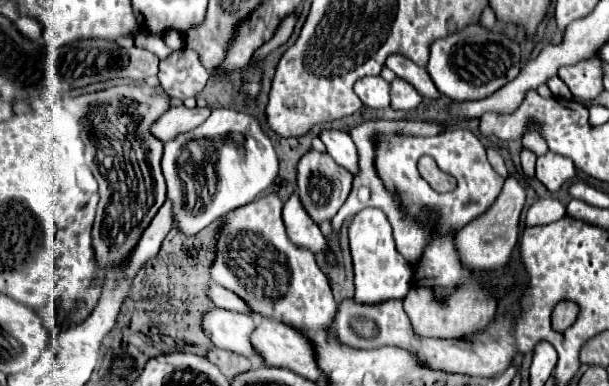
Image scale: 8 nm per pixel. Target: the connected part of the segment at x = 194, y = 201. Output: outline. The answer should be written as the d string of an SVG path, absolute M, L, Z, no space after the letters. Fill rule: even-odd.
M215 108L211 110L211 116L209 120L205 120L205 124L165 144L161 168L167 180L167 198L173 200L175 226L183 234L195 236L199 230L209 226L219 216L253 202L263 190L267 190L277 176L277 156L271 140L267 138L267 134L261 130L259 122L253 116L231 108ZM193 140L213 140L217 144L217 154L213 162L217 182L215 182L215 194L211 200L205 200L205 174L201 164L197 166L197 170L191 170L189 174L185 174L185 178L179 170L183 150Z

